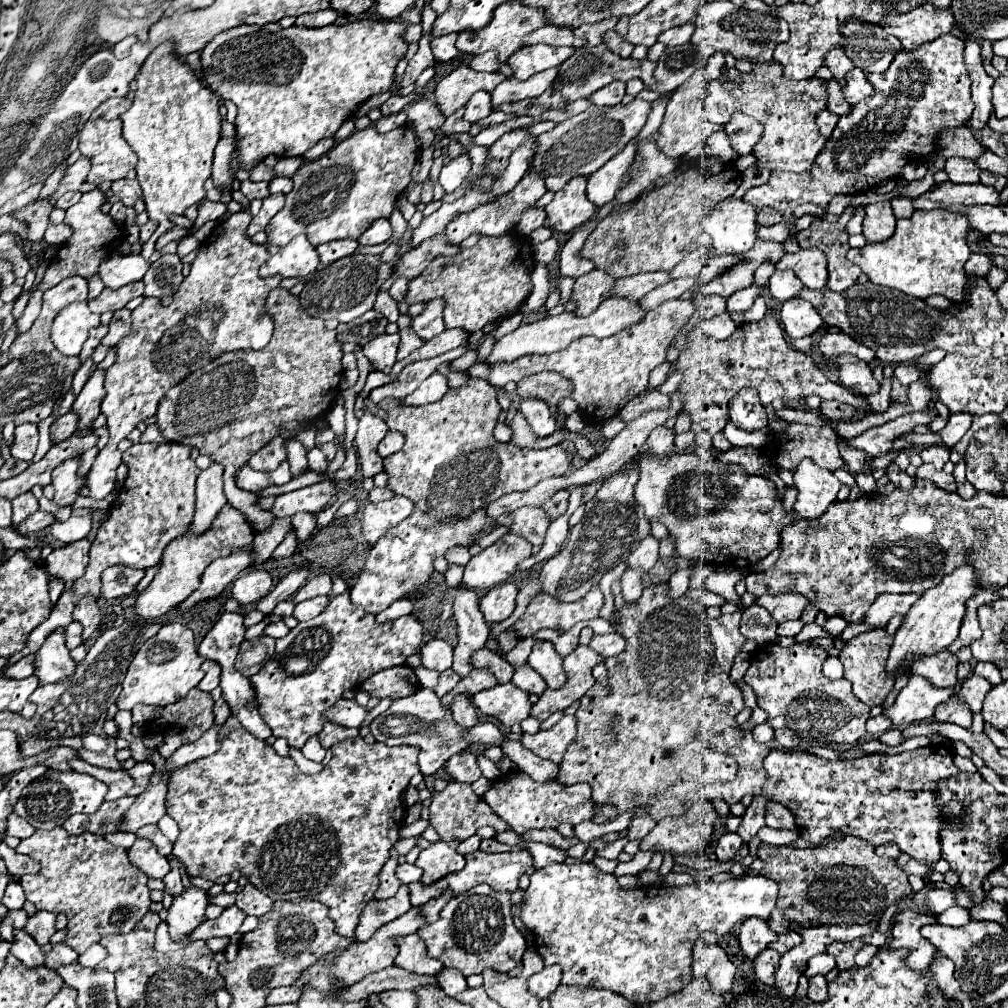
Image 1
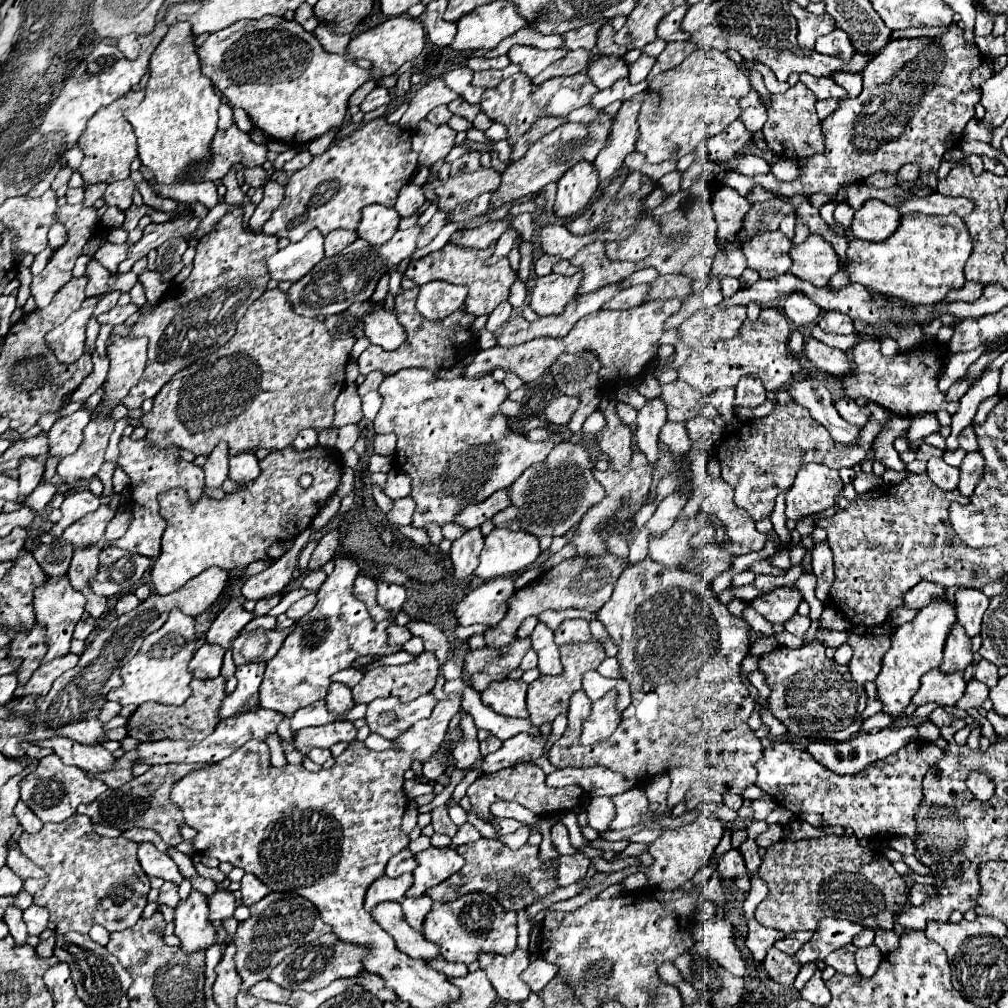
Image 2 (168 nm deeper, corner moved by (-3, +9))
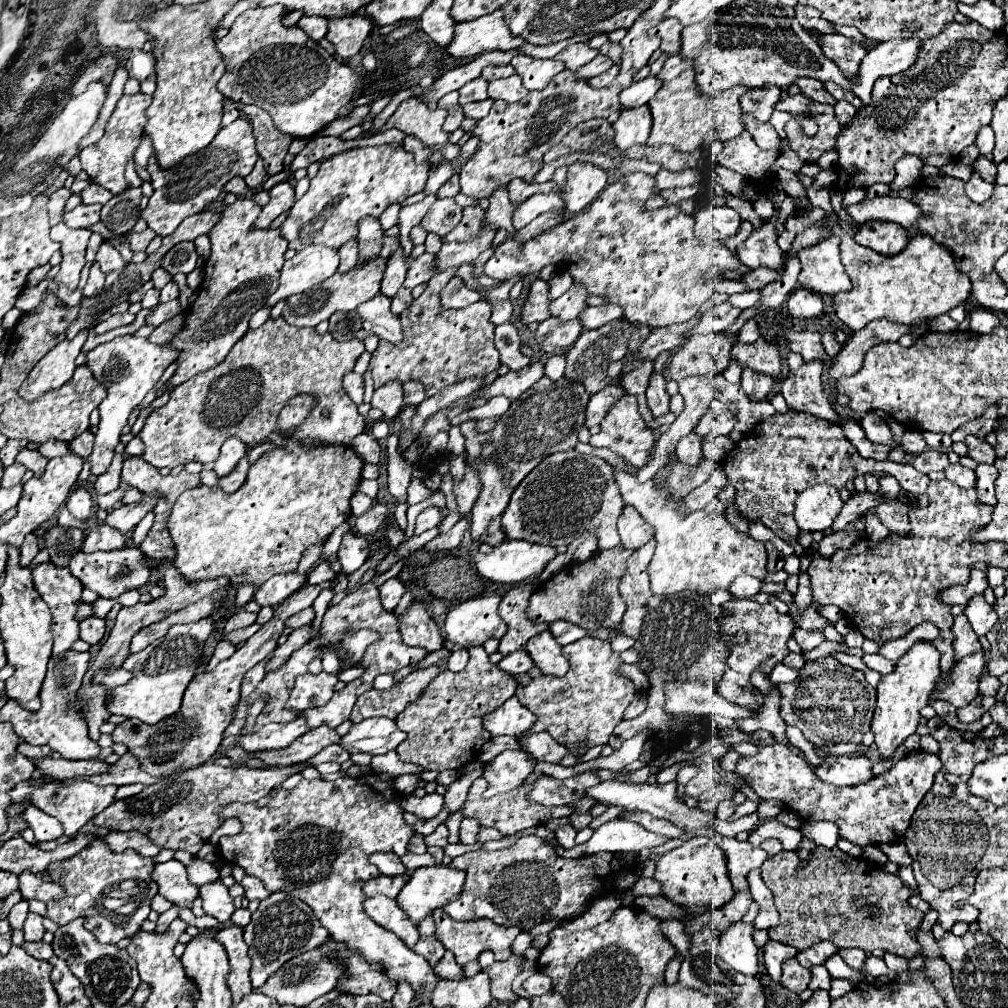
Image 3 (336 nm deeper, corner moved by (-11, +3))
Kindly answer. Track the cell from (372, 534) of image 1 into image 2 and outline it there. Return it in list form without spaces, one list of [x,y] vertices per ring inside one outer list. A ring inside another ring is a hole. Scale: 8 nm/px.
[[[403,497],[403,499],[397,499],[393,501],[393,507],[391,511],[385,515],[387,523],[397,527],[397,525],[409,525],[411,523],[411,515],[413,515],[413,509],[415,509],[415,501],[411,497]]]

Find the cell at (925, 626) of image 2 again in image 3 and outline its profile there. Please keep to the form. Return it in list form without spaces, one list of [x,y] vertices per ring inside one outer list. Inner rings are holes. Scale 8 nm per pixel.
[[[923,641],[913,645],[897,663],[897,669],[885,677],[877,685],[877,709],[871,721],[871,731],[875,735],[875,747],[883,761],[889,761],[895,749],[917,731],[919,711],[929,703],[929,697],[935,689],[935,681],[939,677],[939,655],[937,649]]]

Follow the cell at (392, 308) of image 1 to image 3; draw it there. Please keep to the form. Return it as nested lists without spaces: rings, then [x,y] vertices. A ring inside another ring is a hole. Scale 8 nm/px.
[[[399,245],[397,251],[387,259],[387,267],[385,267],[383,281],[381,281],[381,293],[385,293],[387,297],[393,297],[397,289],[403,285],[405,273],[407,273],[405,255],[403,255],[403,247]]]

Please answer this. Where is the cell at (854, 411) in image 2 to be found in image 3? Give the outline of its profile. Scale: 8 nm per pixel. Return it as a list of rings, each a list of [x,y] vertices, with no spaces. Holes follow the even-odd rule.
[[[869,411],[863,419],[861,419],[861,427],[865,429],[865,435],[869,441],[873,443],[881,443],[881,445],[887,445],[891,449],[897,449],[899,443],[893,439],[893,433],[887,425],[887,421],[883,417],[879,417],[877,413]]]

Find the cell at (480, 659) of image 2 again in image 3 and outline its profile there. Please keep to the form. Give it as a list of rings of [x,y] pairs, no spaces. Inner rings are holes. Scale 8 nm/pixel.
[[[471,647],[469,663],[463,671],[453,673],[443,669],[433,683],[421,691],[419,699],[409,703],[409,707],[405,707],[405,711],[395,719],[397,727],[407,733],[407,739],[397,747],[399,759],[429,771],[459,771],[475,761],[481,747],[491,739],[483,727],[483,717],[513,697],[515,689],[517,681],[493,665],[483,647]]]

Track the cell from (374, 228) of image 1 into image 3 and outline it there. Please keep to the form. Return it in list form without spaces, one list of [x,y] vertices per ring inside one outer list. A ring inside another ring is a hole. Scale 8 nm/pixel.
[[[361,219],[359,223],[359,233],[357,233],[357,243],[359,243],[359,261],[357,267],[361,267],[365,261],[375,259],[381,251],[381,241],[383,241],[383,229],[377,219]]]

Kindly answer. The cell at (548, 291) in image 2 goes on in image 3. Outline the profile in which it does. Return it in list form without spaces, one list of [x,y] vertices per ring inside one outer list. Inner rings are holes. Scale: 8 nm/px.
[[[537,279],[533,281],[529,293],[527,293],[527,299],[523,303],[523,309],[521,309],[521,323],[523,325],[529,325],[533,321],[541,323],[549,317],[549,285],[547,281],[543,279]]]

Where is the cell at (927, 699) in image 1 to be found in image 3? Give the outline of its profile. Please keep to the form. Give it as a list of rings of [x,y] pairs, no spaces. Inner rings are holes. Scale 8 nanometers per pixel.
[[[973,653],[957,661],[957,671],[953,671],[953,683],[949,683],[949,691],[935,689],[931,699],[945,699],[951,705],[965,707],[979,695],[979,677],[985,669],[985,653]]]

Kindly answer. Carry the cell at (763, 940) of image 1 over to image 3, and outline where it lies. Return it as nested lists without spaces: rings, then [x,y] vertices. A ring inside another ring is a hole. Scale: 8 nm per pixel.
[[[769,941],[763,949],[763,959],[765,959],[765,967],[767,967],[767,973],[773,981],[779,981],[781,979],[781,965],[785,959],[791,959],[795,957],[797,953],[793,951],[793,947],[789,945],[781,945],[777,941]]]

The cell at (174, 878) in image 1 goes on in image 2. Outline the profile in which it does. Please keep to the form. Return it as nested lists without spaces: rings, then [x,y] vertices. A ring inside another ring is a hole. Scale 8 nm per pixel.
[[[171,881],[167,883],[163,883],[163,887],[161,887],[161,893],[159,893],[159,903],[165,903],[165,905],[169,905],[169,907],[175,907],[177,905],[177,901],[179,901],[179,893],[177,893],[177,885],[173,885]]]

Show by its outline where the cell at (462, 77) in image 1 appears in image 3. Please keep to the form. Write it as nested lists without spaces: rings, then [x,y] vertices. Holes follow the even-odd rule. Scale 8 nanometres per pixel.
[[[511,75],[505,79],[497,79],[489,83],[489,97],[491,99],[503,99],[505,103],[517,103],[521,101],[529,91],[523,87],[523,81],[519,75]]]

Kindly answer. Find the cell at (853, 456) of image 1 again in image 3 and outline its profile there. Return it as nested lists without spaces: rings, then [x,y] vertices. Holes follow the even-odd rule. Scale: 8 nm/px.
[[[819,359],[807,361],[797,371],[789,371],[789,375],[783,381],[781,395],[785,397],[791,409],[807,411],[811,415],[837,423],[837,413],[829,405],[821,385],[821,373],[823,373],[823,361]]]

